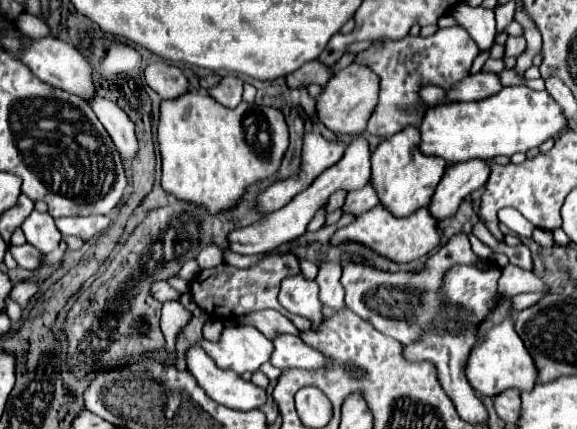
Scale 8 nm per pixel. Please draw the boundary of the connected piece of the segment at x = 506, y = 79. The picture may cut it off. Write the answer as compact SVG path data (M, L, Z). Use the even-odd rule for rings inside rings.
M513 67L510 70L504 70L500 72L499 78L501 81L501 84L506 87L506 86L514 86L514 85L524 85L525 84L525 78L519 76L515 68Z

